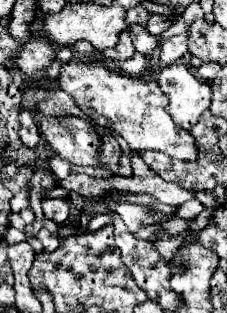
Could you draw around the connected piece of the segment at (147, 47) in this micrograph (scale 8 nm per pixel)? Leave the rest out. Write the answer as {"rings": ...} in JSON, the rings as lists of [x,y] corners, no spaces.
{"rings":[[[132,24],[130,26],[130,34],[132,34],[132,42],[134,42],[134,48],[142,54],[150,54],[156,46],[156,38],[144,28],[144,26],[138,26],[138,24]]]}

